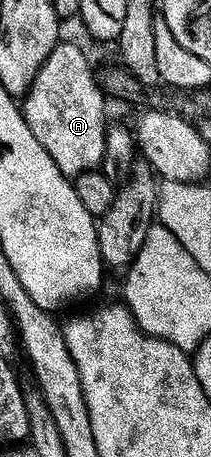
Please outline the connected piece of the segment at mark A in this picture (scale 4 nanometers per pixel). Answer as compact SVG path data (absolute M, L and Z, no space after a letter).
M60 41L52 53L48 53L44 65L40 65L20 106L36 141L48 149L48 157L56 161L67 177L73 177L95 170L102 162L108 128L106 101L103 88L98 88L90 72L85 53L74 43Z

